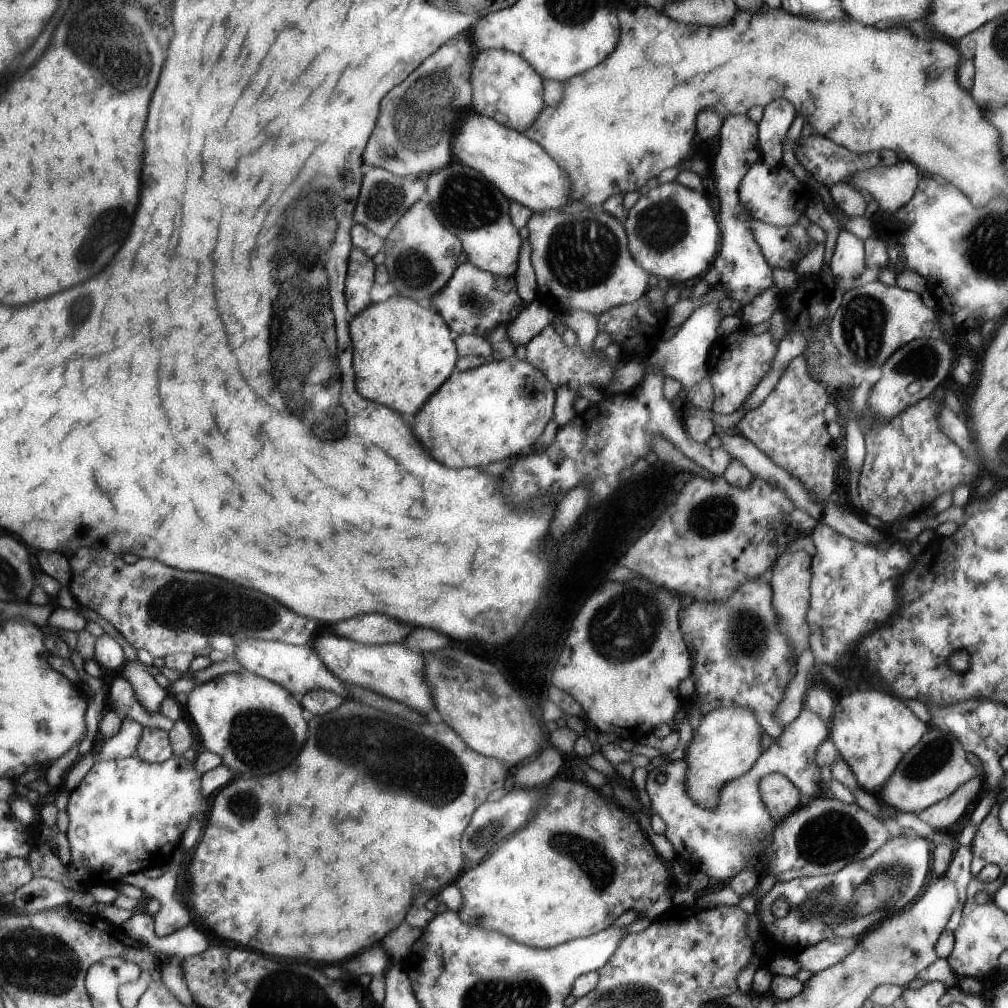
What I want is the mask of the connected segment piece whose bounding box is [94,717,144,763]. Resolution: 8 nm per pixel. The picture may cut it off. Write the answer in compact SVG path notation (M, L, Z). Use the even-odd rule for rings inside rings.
M127 717L120 732L109 736L104 741L100 753L94 756L95 763L99 758L119 760L134 757L137 754L138 744L143 734L144 726L134 718Z

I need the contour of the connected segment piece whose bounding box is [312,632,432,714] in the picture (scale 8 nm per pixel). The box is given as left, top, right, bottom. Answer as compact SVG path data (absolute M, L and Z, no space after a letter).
M331 632L315 637L312 646L342 681L374 690L387 698L404 703L418 713L426 714L431 708L431 690L421 682L421 656L405 650L403 643L363 646Z

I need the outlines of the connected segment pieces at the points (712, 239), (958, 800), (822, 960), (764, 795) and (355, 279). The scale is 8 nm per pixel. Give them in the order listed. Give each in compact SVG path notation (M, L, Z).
M675 180L640 191L639 198L629 208L622 223L625 234L628 235L628 249L635 261L644 267L649 275L665 278L669 285L682 285L682 282L697 278L699 274L703 274L703 270L708 269L709 262L716 256L720 228L717 228L718 222L715 222L715 214L709 202L695 190L679 185Z
M975 776L964 782L948 797L923 809L917 816L921 822L928 824L934 831L948 831L951 824L965 814L967 804L977 801L983 790L983 777Z
M856 937L828 938L803 949L793 960L797 961L801 969L807 969L813 974L843 960L855 943Z
M779 773L765 775L759 782L759 792L767 814L775 823L798 808L799 792L785 775Z
M354 247L350 254L349 276L346 281L346 297L349 312L361 314L371 306L371 294L376 284L376 268L373 259L360 248Z

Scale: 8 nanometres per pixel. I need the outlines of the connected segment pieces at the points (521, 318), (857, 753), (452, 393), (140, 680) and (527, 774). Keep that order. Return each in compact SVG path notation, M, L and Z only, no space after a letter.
M533 299L525 304L519 316L506 324L506 337L515 346L526 345L555 315L541 300Z
M859 686L853 692L843 693L834 705L832 716L829 738L853 772L857 784L875 795L883 789L904 754L924 736L923 732L928 732L927 726L913 716L903 701L869 686L865 686L865 690Z
M525 359L515 362L508 360L486 360L475 369L454 372L445 381L437 394L432 394L411 418L415 438L421 438L425 446L429 446L429 454L437 458L437 462L453 468L467 468L467 466L485 466L495 461L515 457L523 449L531 447L539 438L543 427L552 419L552 406L555 402L555 388Z
M127 661L119 673L123 673L123 677L131 682L139 702L147 712L161 713L163 701L169 694L167 689L157 682L155 672L151 668L140 661Z
M543 746L533 758L519 766L514 775L515 787L532 790L534 786L551 781L565 759L555 747Z

